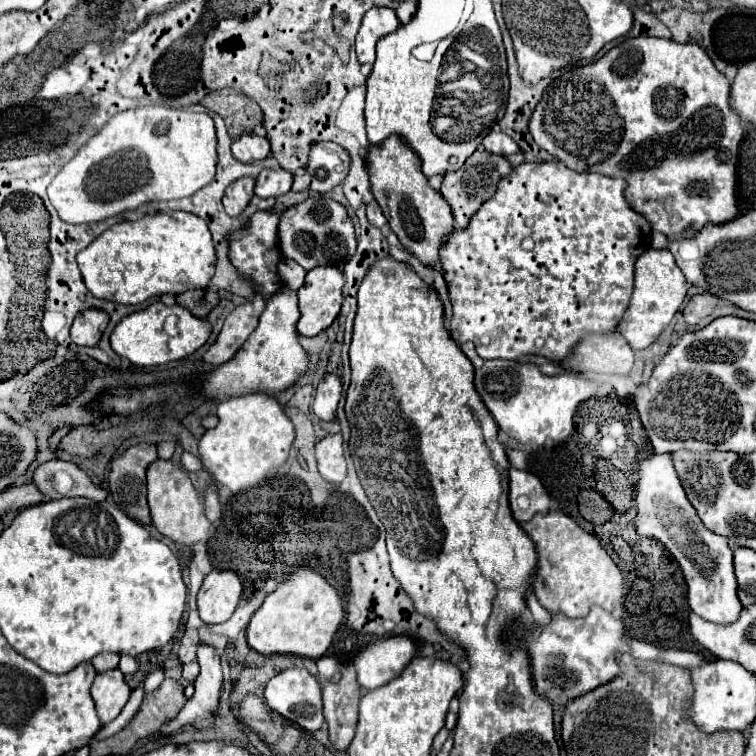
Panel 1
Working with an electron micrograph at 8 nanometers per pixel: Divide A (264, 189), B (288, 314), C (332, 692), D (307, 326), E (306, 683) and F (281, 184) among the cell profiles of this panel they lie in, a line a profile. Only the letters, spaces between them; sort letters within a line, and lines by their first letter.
A F
B
C
D
E

